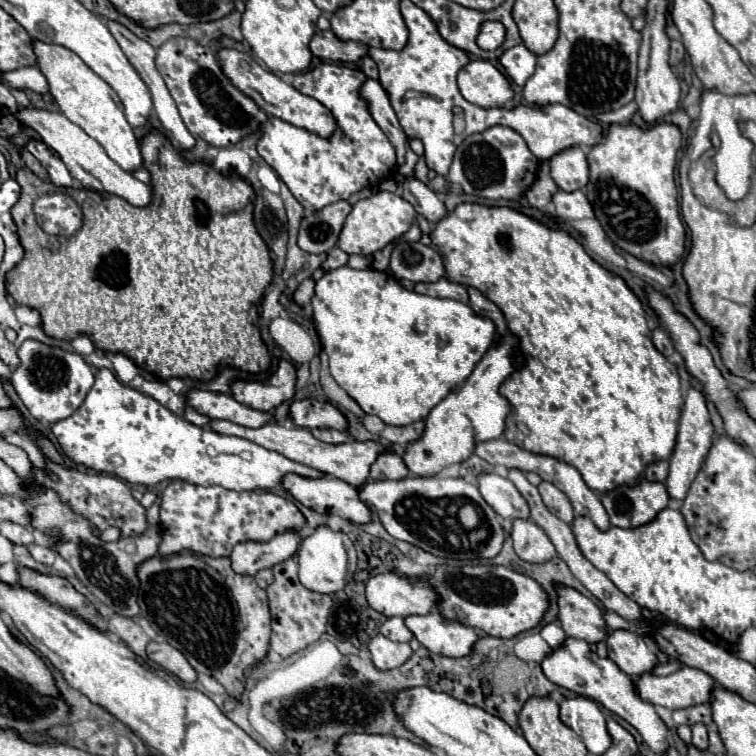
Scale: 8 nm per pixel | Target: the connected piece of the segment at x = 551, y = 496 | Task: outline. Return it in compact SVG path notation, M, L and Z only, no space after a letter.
M542 482L542 484L538 486L538 490L540 490L540 496L542 496L546 508L548 508L554 516L558 516L558 518L560 518L562 522L566 522L566 524L570 524L570 522L574 520L574 508L572 508L568 496L566 496L562 490L558 490L558 488L556 488L554 484L550 484L550 482Z

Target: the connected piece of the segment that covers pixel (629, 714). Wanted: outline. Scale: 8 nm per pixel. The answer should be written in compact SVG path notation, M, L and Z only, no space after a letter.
M566 638L558 648L554 648L542 662L542 672L544 676L570 690L576 694L582 694L586 698L592 698L594 702L602 704L604 708L608 708L610 712L618 714L620 718L624 718L628 724L632 724L644 738L644 742L656 752L656 754L664 754L668 748L668 738L666 738L666 724L660 720L660 716L656 714L654 706L640 700L640 696L634 692L632 680L610 660L610 658L598 658L596 652L590 650L588 642L578 640L578 638Z

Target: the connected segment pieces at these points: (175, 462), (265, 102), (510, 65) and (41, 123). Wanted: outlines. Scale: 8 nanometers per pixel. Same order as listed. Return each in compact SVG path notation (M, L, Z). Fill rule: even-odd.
M98 368L94 376L94 386L82 406L72 416L52 424L50 428L62 452L74 464L118 476L128 484L156 486L166 480L184 480L196 486L218 484L236 492L274 488L288 472L310 478L324 476L318 470L292 462L282 454L266 450L254 442L198 428L172 414L150 396L122 384L108 368Z
M220 48L216 52L216 58L220 62L220 68L224 70L224 76L242 94L246 94L248 98L252 98L266 114L276 116L276 118L280 118L280 120L284 120L288 124L300 126L304 130L310 130L310 132L314 132L318 136L324 136L324 138L328 138L336 130L336 122L334 122L332 114L318 100L300 94L294 86L286 84L282 78L278 78L276 74L272 74L270 70L266 70L264 66L260 66L252 56L248 56L244 52L238 52L234 48Z
M512 46L508 48L502 56L500 56L500 64L504 66L506 74L518 84L524 86L528 82L528 78L534 74L536 68L536 56L524 46Z
M22 108L14 114L14 118L32 128L58 156L60 160L68 166L68 172L72 174L74 180L78 180L82 186L90 188L90 190L98 190L98 192L108 192L114 196L120 196L124 200L128 200L132 206L146 206L152 200L152 188L140 180L136 180L132 174L124 172L116 162L112 162L104 148L92 140L80 126L72 124L64 114L60 112L48 112L48 110L40 110L40 108Z

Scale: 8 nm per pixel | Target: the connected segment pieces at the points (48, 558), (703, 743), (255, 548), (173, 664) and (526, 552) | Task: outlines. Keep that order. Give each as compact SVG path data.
M32 544L32 546L28 546L28 550L30 550L30 554L32 554L38 562L42 562L42 564L46 564L46 566L50 566L50 564L54 562L54 558L56 558L56 552L50 550L48 546Z
M698 722L696 726L692 726L692 744L700 750L706 750L706 746L708 746L708 728L706 728L706 724Z
M286 532L286 534L272 538L266 544L258 544L258 542L236 544L230 554L232 570L236 574L254 576L258 570L272 568L278 562L290 558L296 552L298 542L300 542L300 534Z
M150 642L148 644L148 658L162 666L166 672L178 676L182 682L194 682L196 680L196 670L188 664L188 660L168 642Z
M530 518L512 520L512 540L516 554L526 562L548 562L556 556L550 538Z

